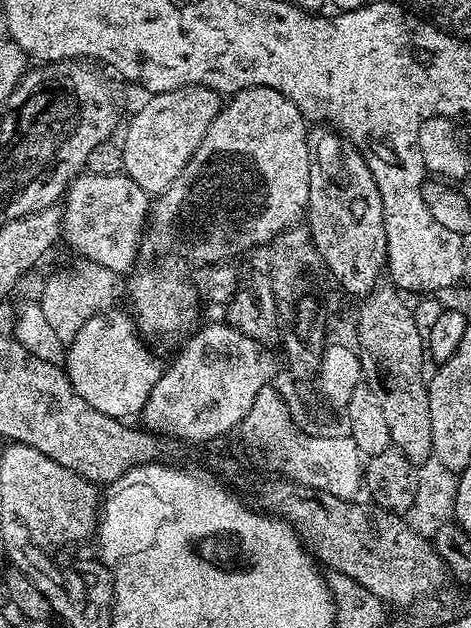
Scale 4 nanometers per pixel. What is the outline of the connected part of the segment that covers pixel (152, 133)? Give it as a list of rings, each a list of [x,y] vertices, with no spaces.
[[[181,87],[171,91],[159,91],[147,99],[150,100],[131,117],[130,124],[126,127],[126,136],[120,139],[123,153],[122,171],[132,177],[132,181],[136,181],[136,185],[140,185],[140,189],[144,189],[147,195],[156,197],[161,191],[168,189],[168,185],[172,185],[176,177],[180,177],[184,165],[188,165],[200,141],[204,141],[208,125],[212,125],[212,121],[221,111],[224,99],[218,92],[207,87]]]

